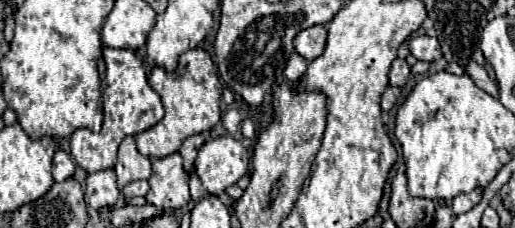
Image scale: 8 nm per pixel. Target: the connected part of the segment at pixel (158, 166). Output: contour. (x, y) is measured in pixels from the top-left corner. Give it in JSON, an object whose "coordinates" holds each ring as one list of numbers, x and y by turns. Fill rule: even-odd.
{"coordinates":[[179,153,153,159,147,203,161,207,163,211,173,211,191,201,187,187,187,173]]}

